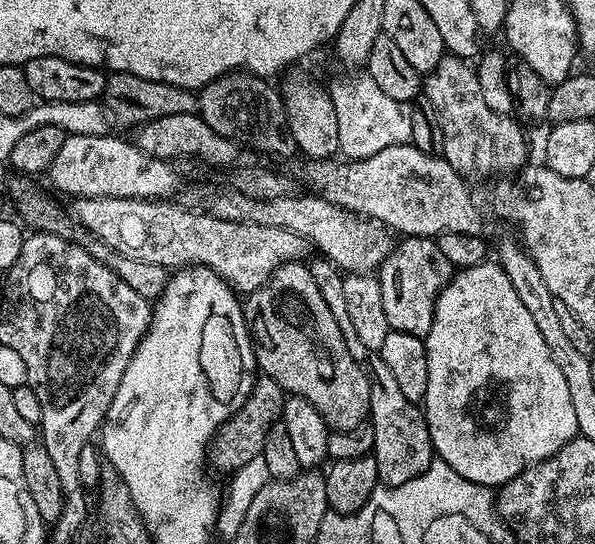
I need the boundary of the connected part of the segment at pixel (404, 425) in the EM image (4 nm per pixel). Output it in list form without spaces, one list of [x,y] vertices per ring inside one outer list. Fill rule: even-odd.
[[[317,257],[314,263],[308,264],[308,269],[311,277],[315,277],[315,285],[319,285],[319,293],[323,293],[323,301],[327,301],[327,309],[331,309],[339,329],[343,331],[343,341],[347,341],[351,357],[355,357],[355,361],[364,366],[365,374],[369,377],[369,413],[371,424],[373,423],[371,454],[377,466],[378,480],[387,487],[403,485],[423,474],[433,464],[435,458],[424,410],[418,404],[407,401],[407,397],[403,397],[391,369],[383,365],[381,358],[371,357],[371,353],[359,341],[359,337],[355,337],[349,330],[351,317],[347,317],[347,297],[343,297],[345,275],[336,264],[325,257]]]

